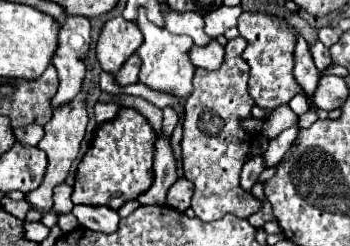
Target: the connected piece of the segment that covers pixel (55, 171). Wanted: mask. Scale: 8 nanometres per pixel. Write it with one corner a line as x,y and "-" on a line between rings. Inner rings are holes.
78,93
72,101
60,105
54,111
54,117
50,119
50,123
44,125
46,133
44,133
42,141
38,143
38,147
48,155
48,169
46,169
42,185
26,195
26,201
30,201
38,211
52,209
52,189
66,179
66,175
70,171
70,165
72,165
72,161
76,159
76,155
80,151
80,143
84,139
86,125
88,125
88,111
86,111
86,95
84,93

